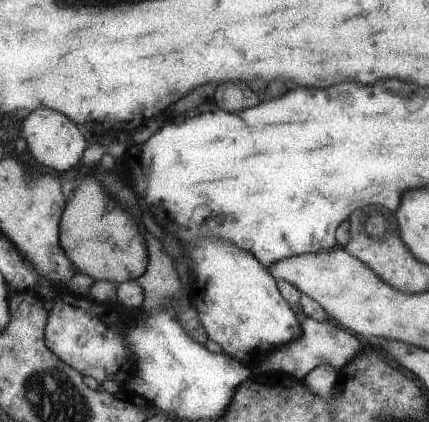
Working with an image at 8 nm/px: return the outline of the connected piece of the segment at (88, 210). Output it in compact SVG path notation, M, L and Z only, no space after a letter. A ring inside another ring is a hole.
M84 174L82 182L69 194L59 228L59 242L75 266L76 273L86 274L92 281L122 283L137 280L147 271L148 246L144 244L142 226L126 212L102 186L96 174Z

